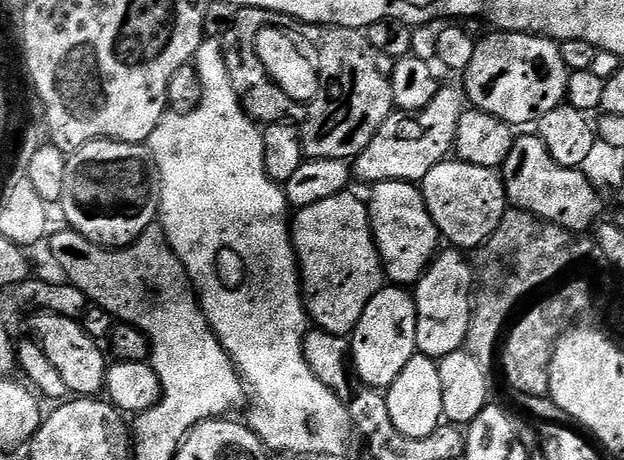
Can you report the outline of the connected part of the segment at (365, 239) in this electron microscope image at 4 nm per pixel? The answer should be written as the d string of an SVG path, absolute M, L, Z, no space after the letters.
M348 195L325 198L323 202L314 202L314 206L299 209L290 224L306 311L315 327L335 336L351 333L372 295L386 284L380 252L376 249L376 239L372 237L372 223L368 221L368 205L363 199Z

